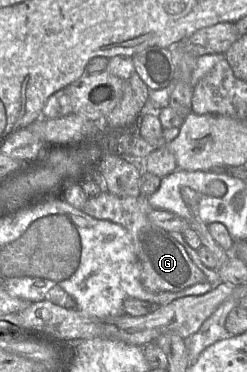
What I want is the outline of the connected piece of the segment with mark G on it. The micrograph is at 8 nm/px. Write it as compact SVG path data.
M107 191L88 198L82 211L89 216L108 220L124 227L130 234L139 262L142 286L152 293L179 292L198 283L207 283L206 276L196 267L185 249L181 233L169 233L149 220L152 210L148 197L121 197Z

